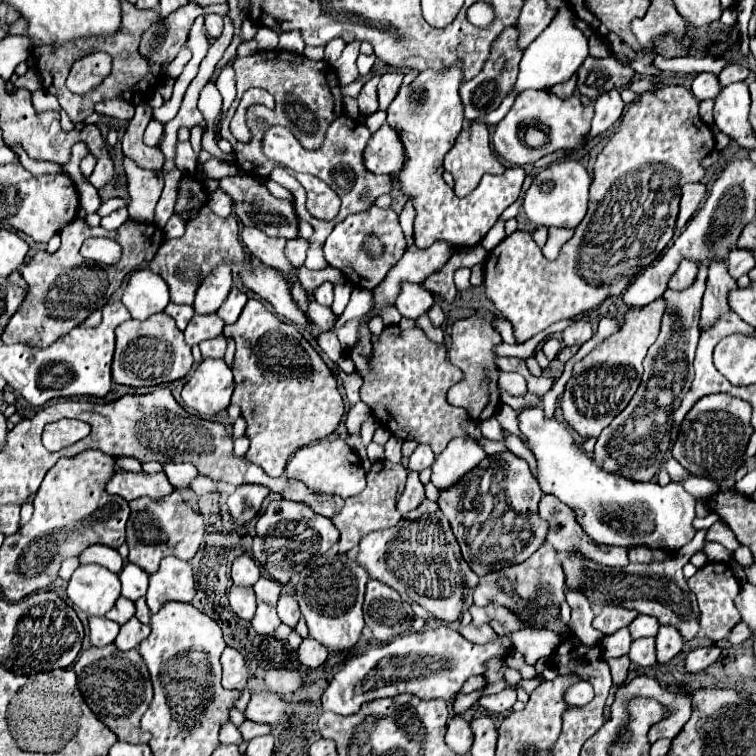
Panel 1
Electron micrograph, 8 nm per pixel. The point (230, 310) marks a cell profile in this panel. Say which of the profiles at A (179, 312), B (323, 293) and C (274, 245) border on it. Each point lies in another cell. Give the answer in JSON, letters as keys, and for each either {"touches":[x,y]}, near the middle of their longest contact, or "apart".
{"A":"apart","B":"apart","C":"apart"}

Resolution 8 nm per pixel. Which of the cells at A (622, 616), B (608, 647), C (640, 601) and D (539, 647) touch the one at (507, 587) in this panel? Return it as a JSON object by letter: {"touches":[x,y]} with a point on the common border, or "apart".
{"A":"apart","B":"apart","C":{"touches":[562,568]},"D":{"touches":[536,629]}}

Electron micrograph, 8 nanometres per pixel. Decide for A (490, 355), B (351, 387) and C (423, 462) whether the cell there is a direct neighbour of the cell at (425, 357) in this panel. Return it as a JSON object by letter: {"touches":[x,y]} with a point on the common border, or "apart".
{"A":{"touches":[454,385]},"B":{"touches":[361,384]},"C":{"touches":[429,447]}}

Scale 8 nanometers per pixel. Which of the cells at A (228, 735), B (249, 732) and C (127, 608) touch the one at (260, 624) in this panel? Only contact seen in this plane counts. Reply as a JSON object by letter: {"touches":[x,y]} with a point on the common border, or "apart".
{"A":"apart","B":"apart","C":"apart"}

